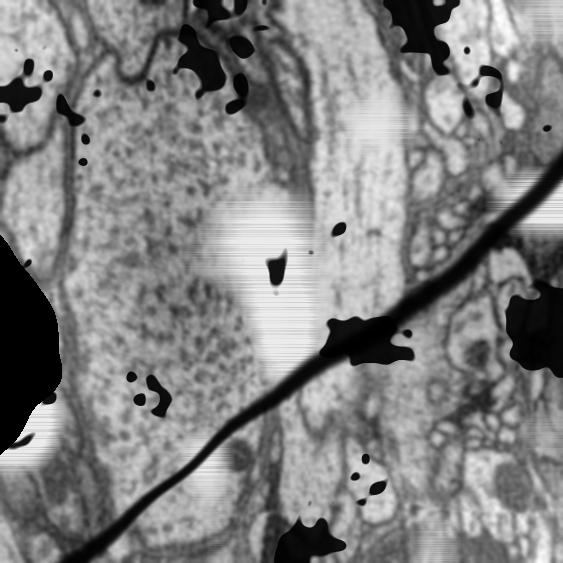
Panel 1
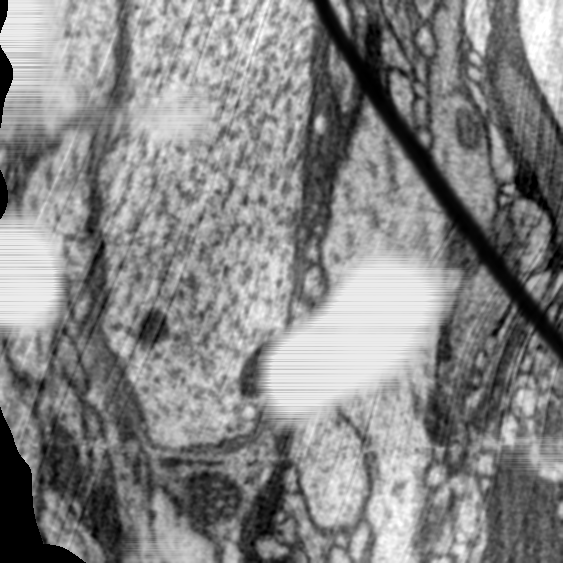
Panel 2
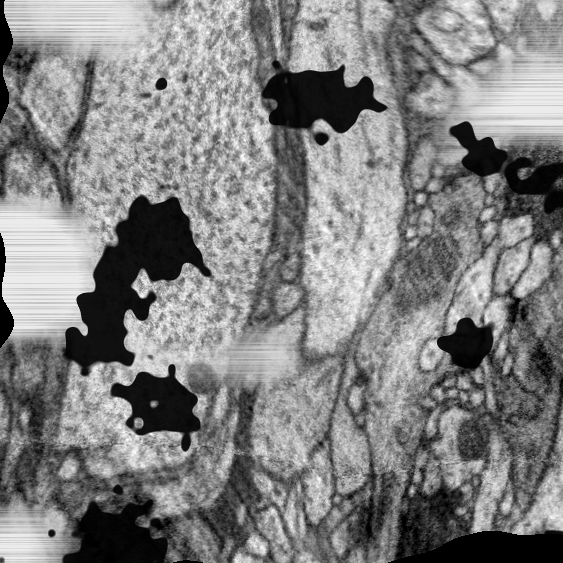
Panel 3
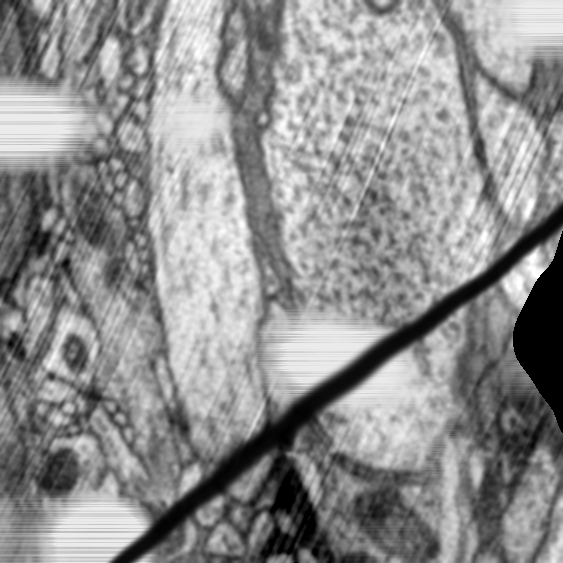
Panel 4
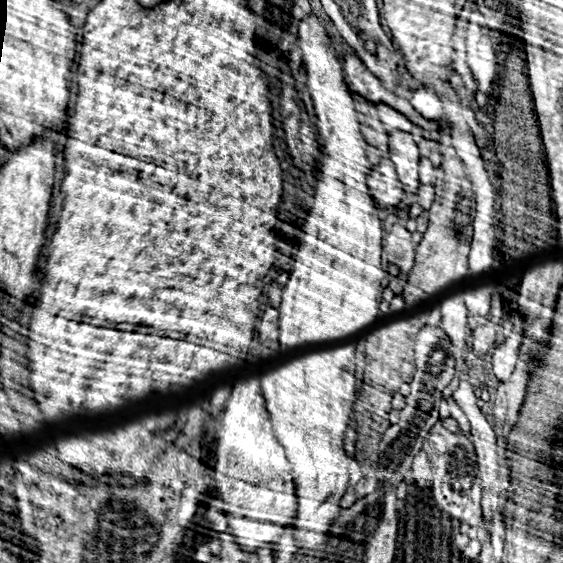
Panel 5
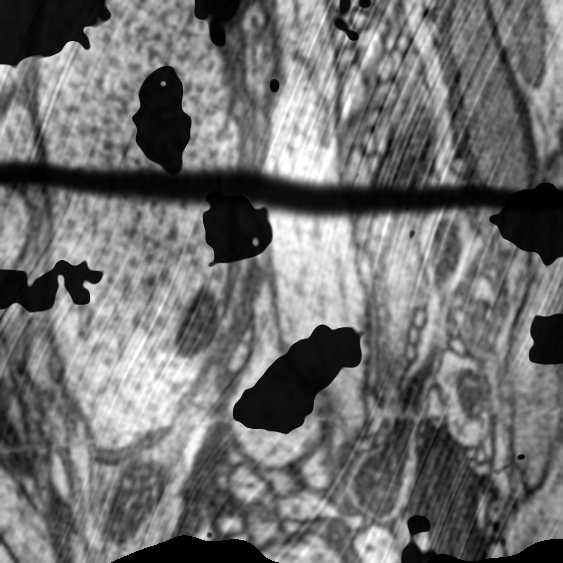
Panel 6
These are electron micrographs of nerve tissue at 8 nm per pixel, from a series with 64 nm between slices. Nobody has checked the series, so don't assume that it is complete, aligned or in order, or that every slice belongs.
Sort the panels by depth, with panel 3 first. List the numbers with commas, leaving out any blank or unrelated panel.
3, 1, 4, 6, 5, 2

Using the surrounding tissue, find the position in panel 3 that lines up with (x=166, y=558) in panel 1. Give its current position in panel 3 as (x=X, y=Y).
(x=109, y=478)

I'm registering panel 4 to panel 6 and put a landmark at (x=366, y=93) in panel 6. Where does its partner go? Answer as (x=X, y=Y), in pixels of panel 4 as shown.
(x=124, y=147)

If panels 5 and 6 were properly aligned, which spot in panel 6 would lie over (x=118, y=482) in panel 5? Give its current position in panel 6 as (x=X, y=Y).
(x=138, y=441)

